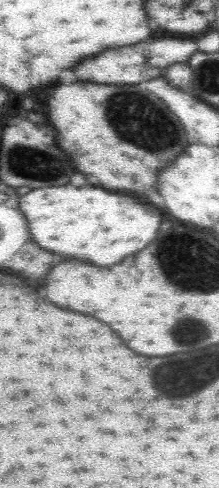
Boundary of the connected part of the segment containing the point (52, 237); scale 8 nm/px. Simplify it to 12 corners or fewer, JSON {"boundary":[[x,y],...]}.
{"boundary":[[100,187],[34,189],[18,205],[36,245],[114,265],[162,215]]}

